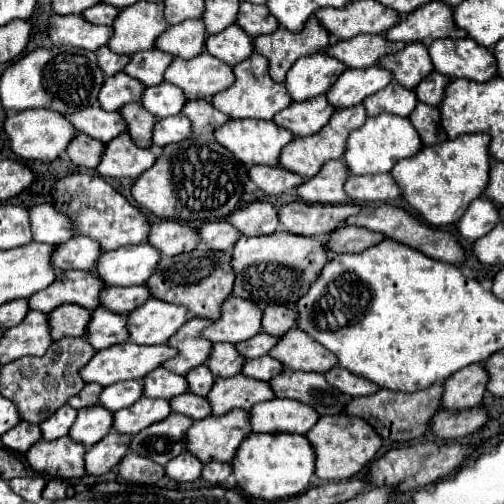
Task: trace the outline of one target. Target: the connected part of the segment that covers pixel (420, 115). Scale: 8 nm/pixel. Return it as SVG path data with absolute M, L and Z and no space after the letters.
M419 103L409 115L409 121L419 133L421 143L425 147L443 143L447 139L447 135L443 135L443 131L439 129L439 109L437 107L427 107L425 103Z

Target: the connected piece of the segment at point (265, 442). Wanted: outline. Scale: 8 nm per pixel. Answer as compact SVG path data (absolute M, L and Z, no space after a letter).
M249 433L233 461L233 477L237 483L237 489L253 499L263 501L279 501L293 495L299 495L309 487L309 481L315 471L315 455L311 451L311 445L307 437L295 435L295 433L277 433L277 435L259 435Z

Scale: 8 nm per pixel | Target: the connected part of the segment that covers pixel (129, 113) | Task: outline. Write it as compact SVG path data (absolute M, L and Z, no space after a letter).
M127 103L119 109L121 117L127 123L127 133L131 135L131 141L137 147L149 147L151 145L151 127L155 125L155 117L151 117L149 111L143 111L139 103Z

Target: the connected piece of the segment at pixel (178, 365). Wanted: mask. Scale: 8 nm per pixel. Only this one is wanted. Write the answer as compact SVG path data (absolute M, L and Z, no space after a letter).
M189 319L169 341L167 345L177 349L177 355L169 361L163 363L165 369L177 373L177 375L185 375L187 371L191 371L193 367L199 367L201 363L205 363L209 351L211 351L211 343L207 339L201 337L201 329L205 329L211 321L207 319Z

